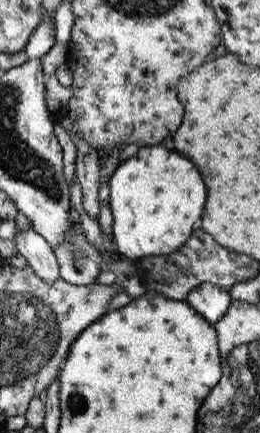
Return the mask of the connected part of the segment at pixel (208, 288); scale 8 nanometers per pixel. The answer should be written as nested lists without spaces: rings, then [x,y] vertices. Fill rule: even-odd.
[[[200,283],[189,292],[185,301],[214,327],[227,314],[232,298],[230,292],[214,283]]]

